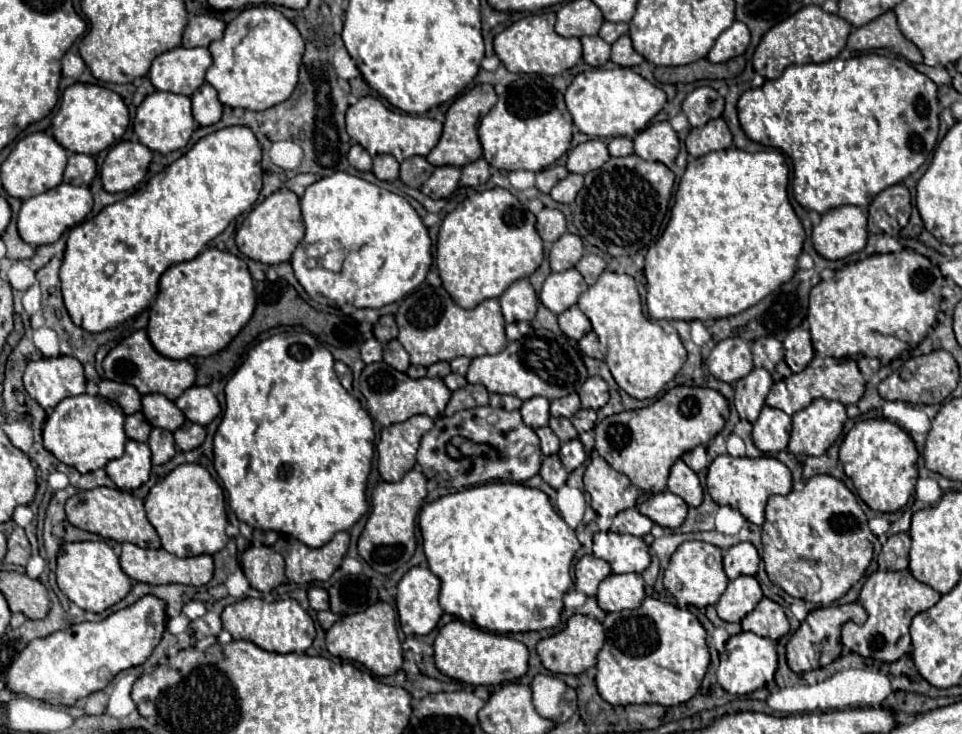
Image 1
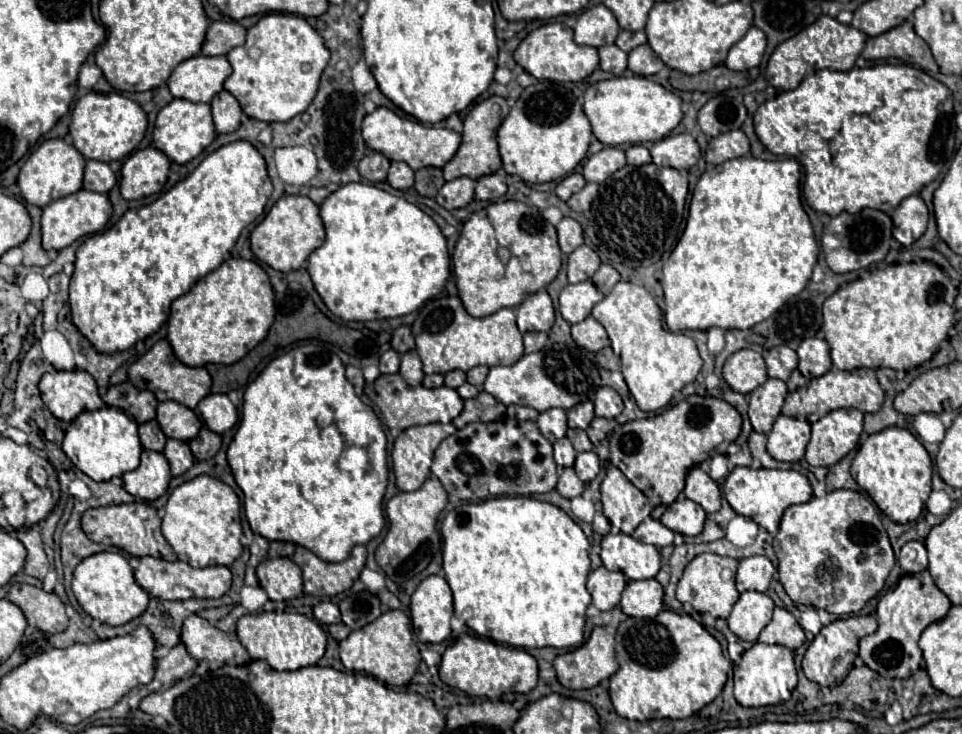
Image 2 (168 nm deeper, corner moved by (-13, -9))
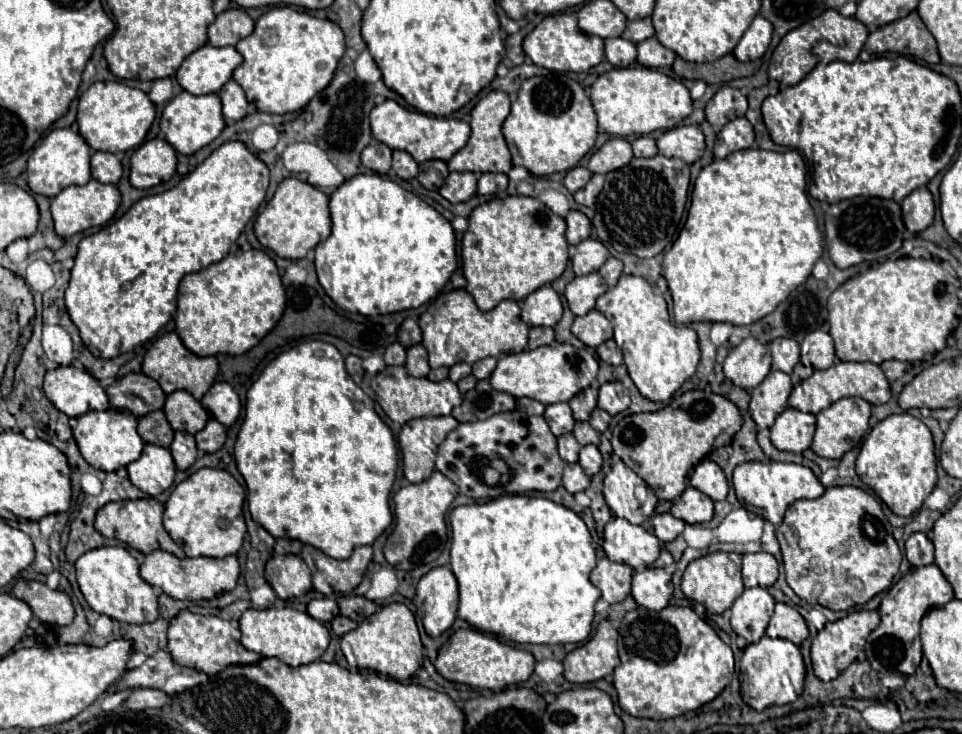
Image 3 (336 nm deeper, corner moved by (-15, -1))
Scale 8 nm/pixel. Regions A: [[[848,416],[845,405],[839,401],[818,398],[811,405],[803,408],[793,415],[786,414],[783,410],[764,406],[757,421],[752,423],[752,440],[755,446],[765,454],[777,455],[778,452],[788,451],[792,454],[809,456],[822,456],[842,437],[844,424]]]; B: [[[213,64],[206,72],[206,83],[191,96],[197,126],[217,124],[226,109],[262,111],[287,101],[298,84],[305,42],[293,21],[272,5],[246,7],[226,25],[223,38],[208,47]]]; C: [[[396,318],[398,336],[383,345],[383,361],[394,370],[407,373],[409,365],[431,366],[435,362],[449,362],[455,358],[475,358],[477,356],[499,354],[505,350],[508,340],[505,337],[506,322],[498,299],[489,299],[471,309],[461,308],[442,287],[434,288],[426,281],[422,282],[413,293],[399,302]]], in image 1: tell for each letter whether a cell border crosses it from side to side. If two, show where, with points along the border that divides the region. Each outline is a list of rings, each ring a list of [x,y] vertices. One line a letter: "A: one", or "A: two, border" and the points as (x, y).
A: two, border (792, 415), (789, 441), (786, 446), (787, 450)
B: two, border (206, 83), (216, 91), (218, 100), (226, 108)
C: two, border (396, 338), (408, 353), (410, 364)

